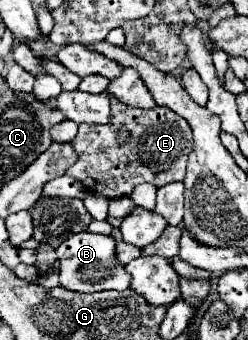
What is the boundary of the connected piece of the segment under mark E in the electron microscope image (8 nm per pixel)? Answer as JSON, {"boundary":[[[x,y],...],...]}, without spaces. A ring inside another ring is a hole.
{"boundary":[[[111,98],[111,110],[113,122],[109,126],[79,126],[79,132],[71,142],[79,154],[79,160],[67,170],[67,174],[77,178],[85,188],[89,188],[89,192],[105,194],[105,198],[129,196],[141,182],[155,184],[157,188],[171,182],[181,182],[185,176],[189,152],[193,150],[189,124],[181,116],[161,106],[143,110],[117,102],[117,98]],[[121,126],[131,132],[131,140],[125,146],[117,140],[117,132]]]}

